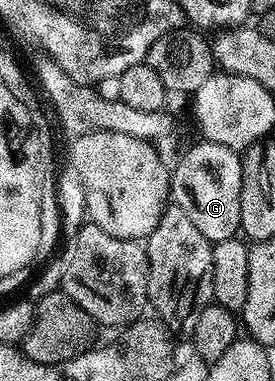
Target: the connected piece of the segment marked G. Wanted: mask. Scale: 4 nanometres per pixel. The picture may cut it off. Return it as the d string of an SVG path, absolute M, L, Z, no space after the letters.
M204 139L198 140L198 145L187 150L185 154L174 164L169 178L169 195L172 204L183 207L187 215L199 227L199 232L211 242L216 243L223 239L231 239L238 236L241 228L239 219L239 191L243 187L243 160L242 154L231 147L223 147L223 143L215 143Z

